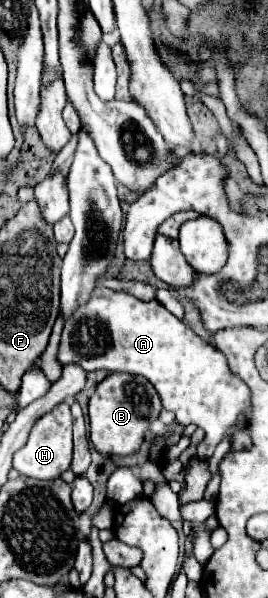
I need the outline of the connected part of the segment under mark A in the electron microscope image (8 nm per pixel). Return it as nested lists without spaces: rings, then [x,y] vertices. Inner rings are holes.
[[[102,286],[96,288],[90,302],[86,304],[86,310],[80,310],[78,314],[74,314],[74,318],[70,318],[70,322],[64,324],[58,360],[62,366],[66,362],[78,362],[88,372],[104,368],[108,372],[140,374],[146,380],[150,380],[162,398],[162,406],[176,414],[176,424],[183,427],[196,424],[198,428],[202,428],[206,432],[206,440],[202,440],[198,444],[200,460],[208,460],[214,454],[214,448],[224,440],[228,430],[238,424],[240,416],[244,416],[246,422],[242,428],[238,428],[230,436],[230,446],[232,446],[232,450],[250,450],[252,448],[252,440],[250,440],[252,394],[250,394],[248,384],[230,370],[228,360],[220,350],[216,350],[212,344],[202,340],[194,330],[190,330],[186,324],[182,324],[158,300],[144,302],[126,292],[116,292],[116,290],[102,288]]]

